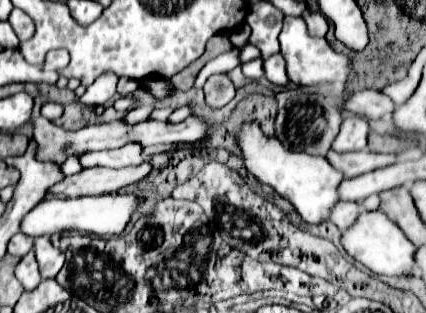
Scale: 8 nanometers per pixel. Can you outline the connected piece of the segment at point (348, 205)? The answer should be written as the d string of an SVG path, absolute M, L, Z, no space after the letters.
M338 202L336 208L332 210L332 218L330 220L340 230L344 230L344 228L348 228L348 226L352 226L356 222L356 216L360 216L360 212L364 212L364 208L358 202Z

